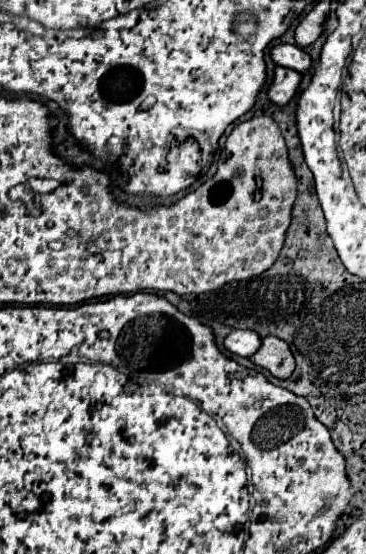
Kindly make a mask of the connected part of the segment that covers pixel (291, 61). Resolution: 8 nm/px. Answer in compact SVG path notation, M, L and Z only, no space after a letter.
M282 43L282 45L274 45L270 49L270 57L276 65L282 65L282 67L288 67L288 69L294 69L298 73L306 71L310 67L310 57L296 45L288 45L288 43Z

